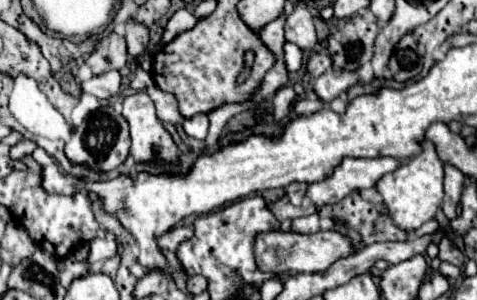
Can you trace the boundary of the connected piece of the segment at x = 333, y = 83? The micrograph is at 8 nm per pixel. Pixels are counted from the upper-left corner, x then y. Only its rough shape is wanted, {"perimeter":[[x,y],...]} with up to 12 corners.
{"perimeter":[[329,69],[313,93],[329,103],[357,83],[357,73]]}

